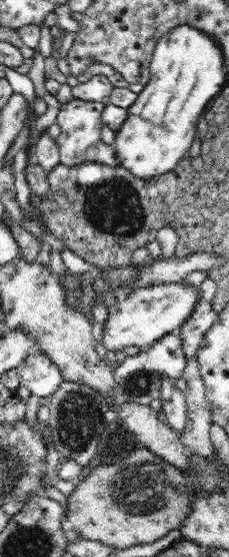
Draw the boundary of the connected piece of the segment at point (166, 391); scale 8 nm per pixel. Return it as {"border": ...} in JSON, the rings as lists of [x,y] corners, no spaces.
{"border":[[[163,378],[161,401],[165,421],[170,427],[181,433],[187,424],[187,403],[185,394],[179,391],[175,385],[175,380]]]}

